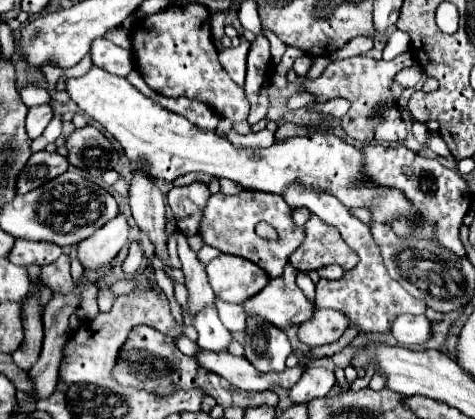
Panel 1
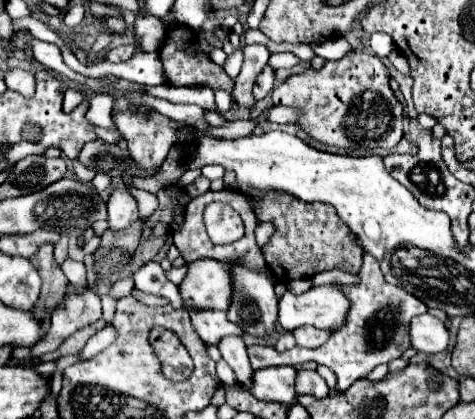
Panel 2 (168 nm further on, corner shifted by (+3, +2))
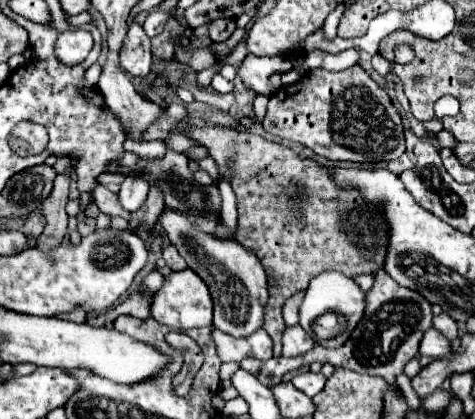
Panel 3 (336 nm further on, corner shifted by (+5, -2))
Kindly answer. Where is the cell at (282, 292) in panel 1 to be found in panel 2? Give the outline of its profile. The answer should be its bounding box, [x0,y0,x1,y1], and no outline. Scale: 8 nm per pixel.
[278,284,350,332]

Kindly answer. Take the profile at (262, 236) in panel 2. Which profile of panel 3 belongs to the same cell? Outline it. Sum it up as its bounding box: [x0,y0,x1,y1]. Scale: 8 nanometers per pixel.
[160,208,268,336]

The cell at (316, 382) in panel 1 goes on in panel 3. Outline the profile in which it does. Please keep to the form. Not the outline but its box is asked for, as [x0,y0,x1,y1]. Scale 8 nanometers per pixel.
[292,372,326,396]

